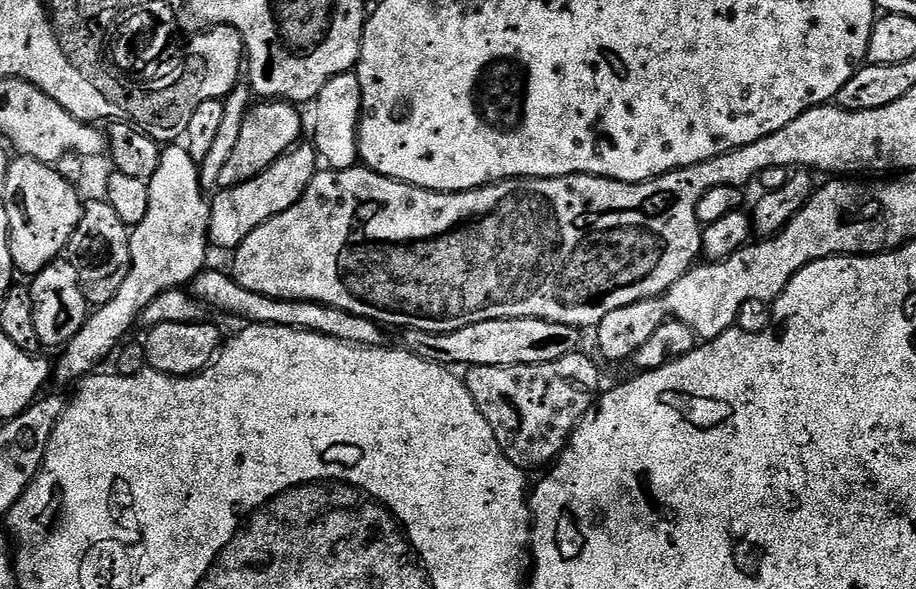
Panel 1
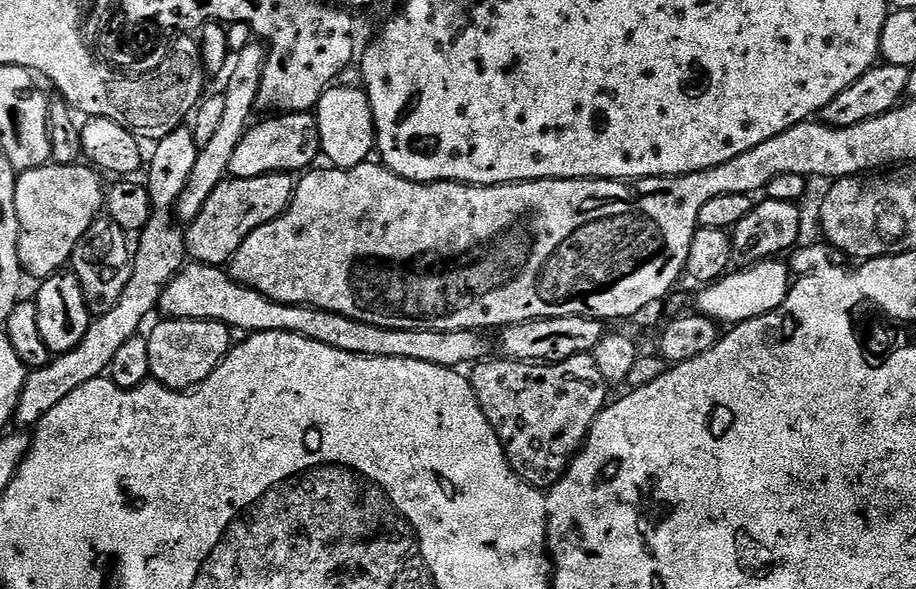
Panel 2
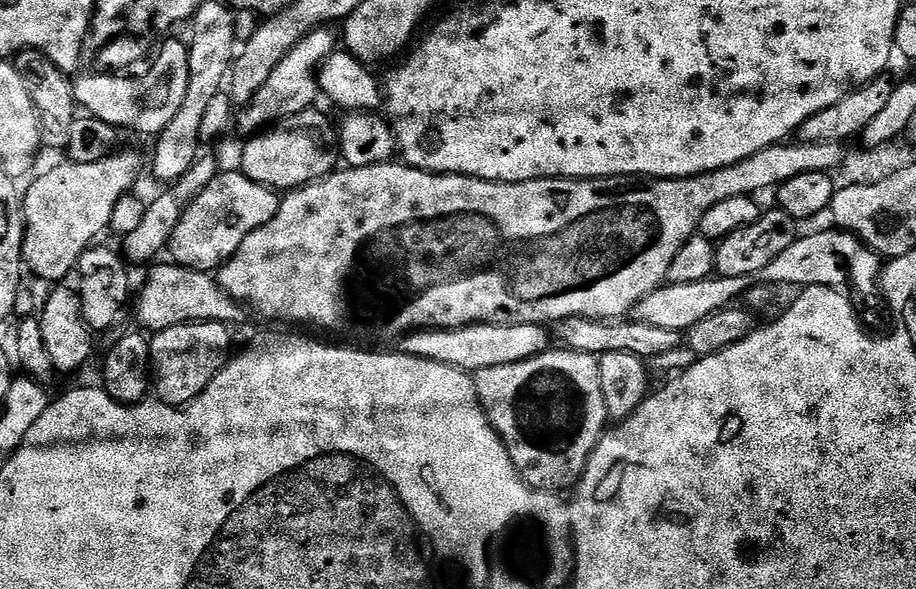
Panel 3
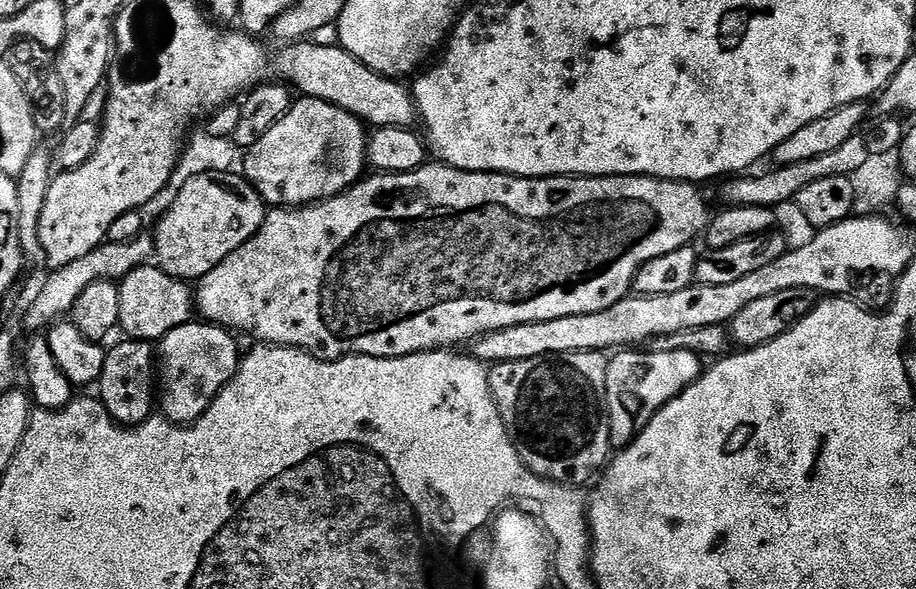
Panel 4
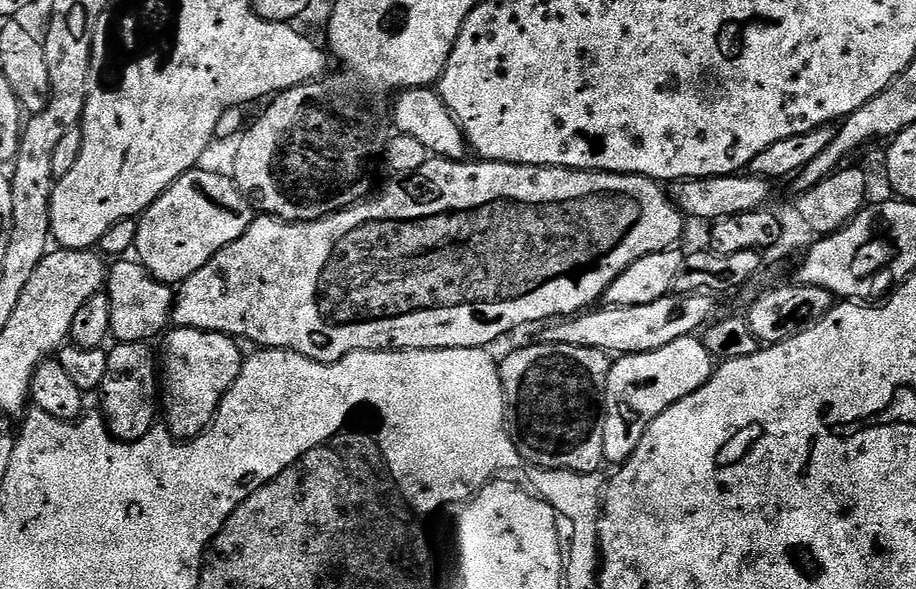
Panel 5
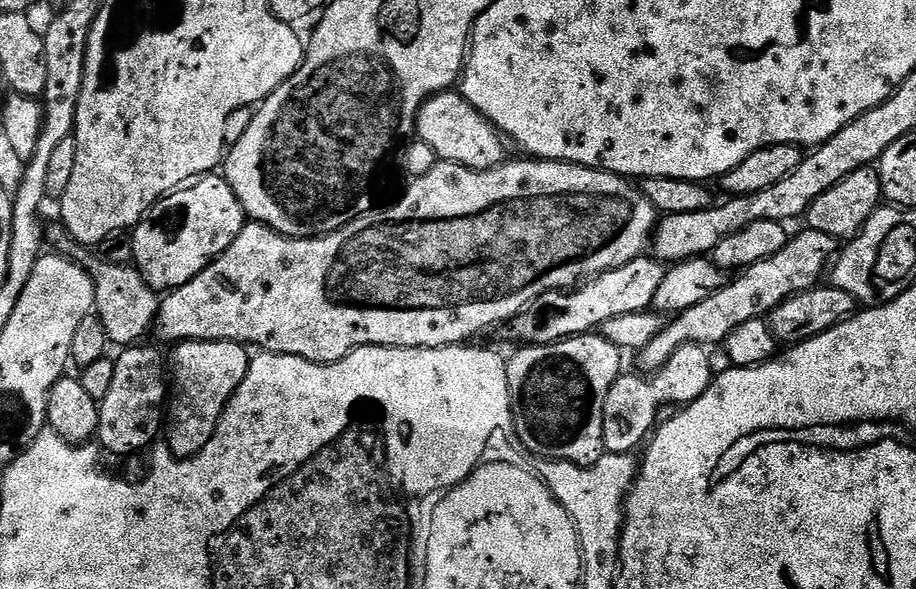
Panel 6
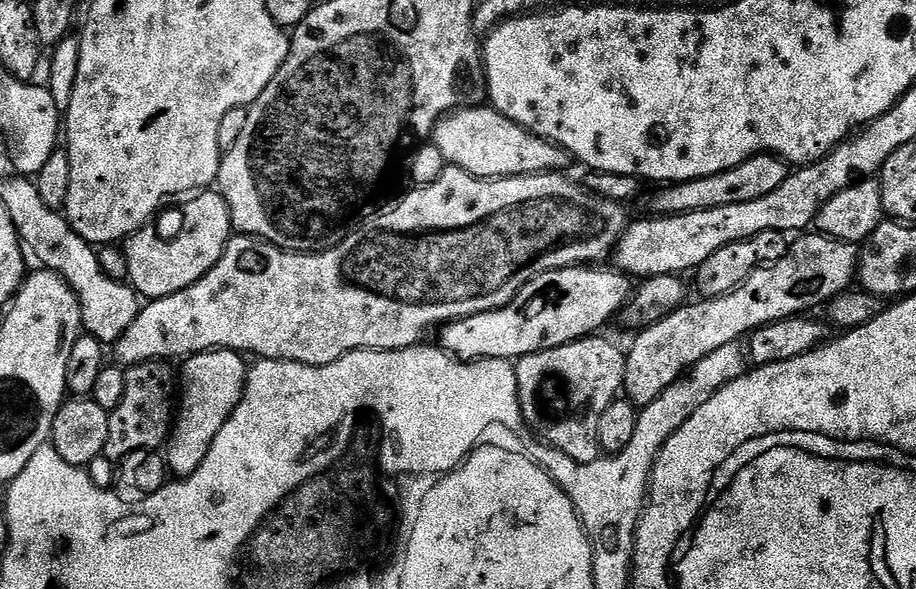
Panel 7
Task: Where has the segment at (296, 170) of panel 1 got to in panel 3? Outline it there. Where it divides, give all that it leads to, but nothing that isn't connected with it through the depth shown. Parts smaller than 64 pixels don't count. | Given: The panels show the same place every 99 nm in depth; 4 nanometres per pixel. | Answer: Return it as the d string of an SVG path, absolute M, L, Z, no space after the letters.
M221 171L214 182L210 182L210 186L206 186L206 190L202 190L194 202L190 202L186 214L182 214L178 226L174 226L174 234L166 249L167 255L172 255L169 257L183 268L215 273L235 254L238 246L246 242L255 228L266 226L266 222L278 214L280 201L281 197L273 189L254 182L243 172Z

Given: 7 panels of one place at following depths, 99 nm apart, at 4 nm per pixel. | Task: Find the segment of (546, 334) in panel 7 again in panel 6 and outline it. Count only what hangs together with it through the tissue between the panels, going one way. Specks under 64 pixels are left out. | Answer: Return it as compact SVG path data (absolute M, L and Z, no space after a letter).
M645 254L602 274L585 280L562 292L547 292L539 296L535 304L523 308L510 322L510 329L525 345L557 344L572 336L582 336L603 329L610 318L622 318L622 314L647 312L652 308L654 294L662 286L666 268L661 261Z

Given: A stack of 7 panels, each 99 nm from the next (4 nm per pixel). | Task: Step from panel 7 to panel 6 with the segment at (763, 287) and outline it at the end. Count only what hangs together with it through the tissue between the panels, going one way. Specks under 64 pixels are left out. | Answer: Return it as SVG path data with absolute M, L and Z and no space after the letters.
M805 227L803 231L789 238L786 246L778 250L778 254L762 262L754 262L754 266L743 269L739 275L732 278L737 280L729 279L724 288L706 298L706 302L698 302L698 306L690 306L690 310L669 319L662 331L654 338L650 338L650 342L646 342L646 346L642 346L635 353L636 364L640 367L637 369L644 374L656 372L662 366L666 366L666 362L670 362L674 350L687 344L719 345L728 337L730 330L742 326L742 322L767 317L779 304L786 302L786 298L817 287L823 281L820 280L823 276L825 279L837 255L838 242L834 237L810 227Z

